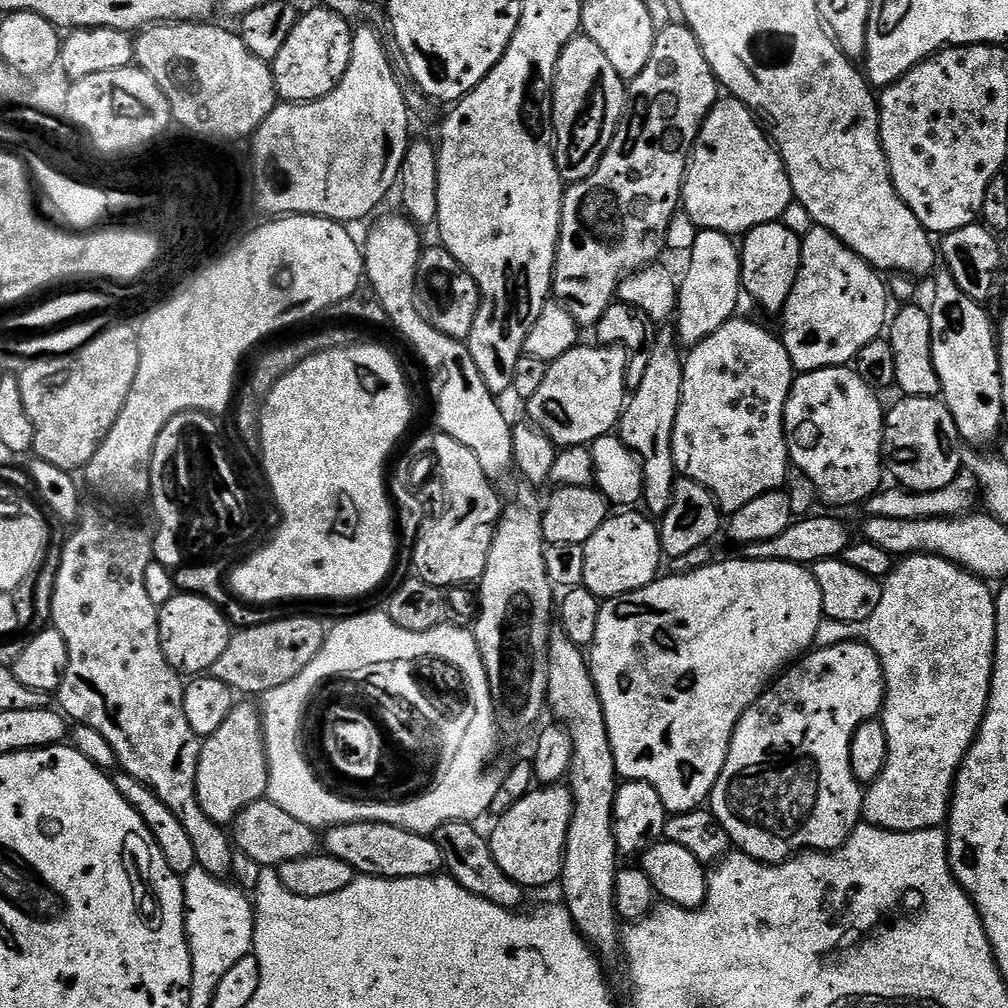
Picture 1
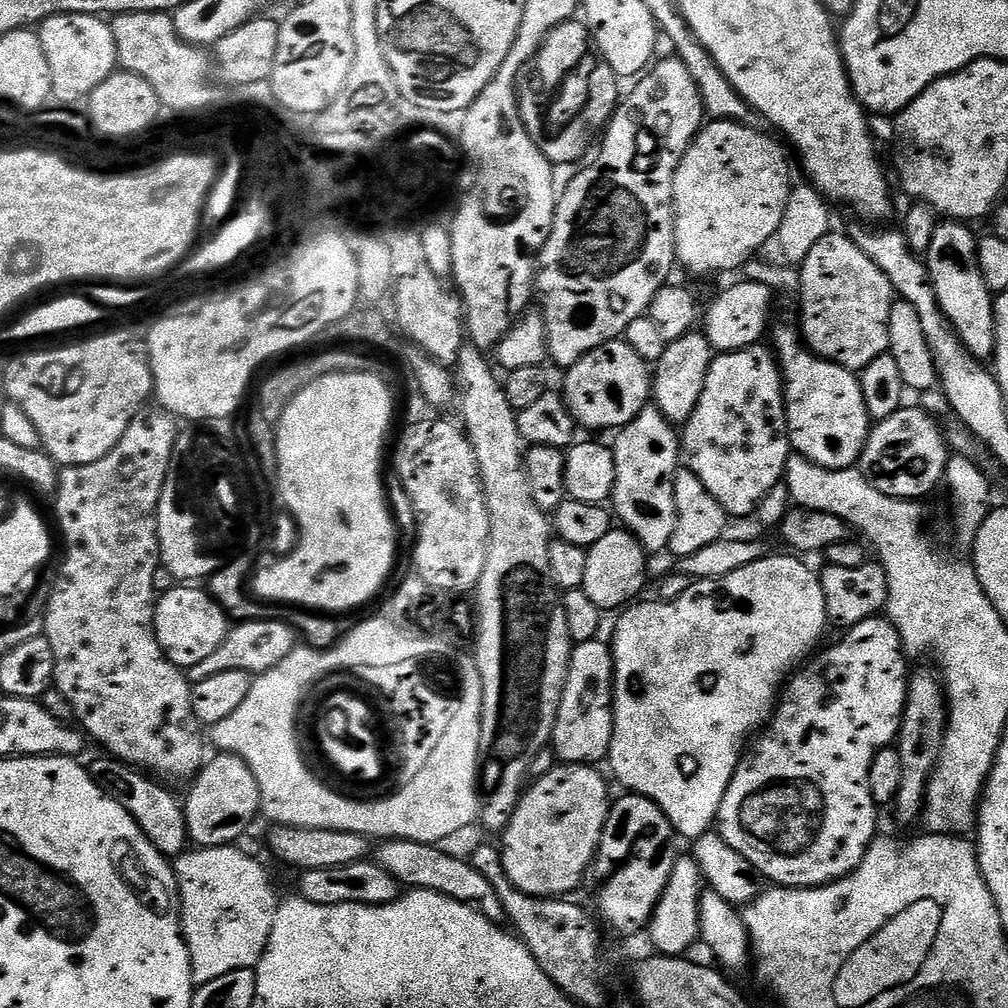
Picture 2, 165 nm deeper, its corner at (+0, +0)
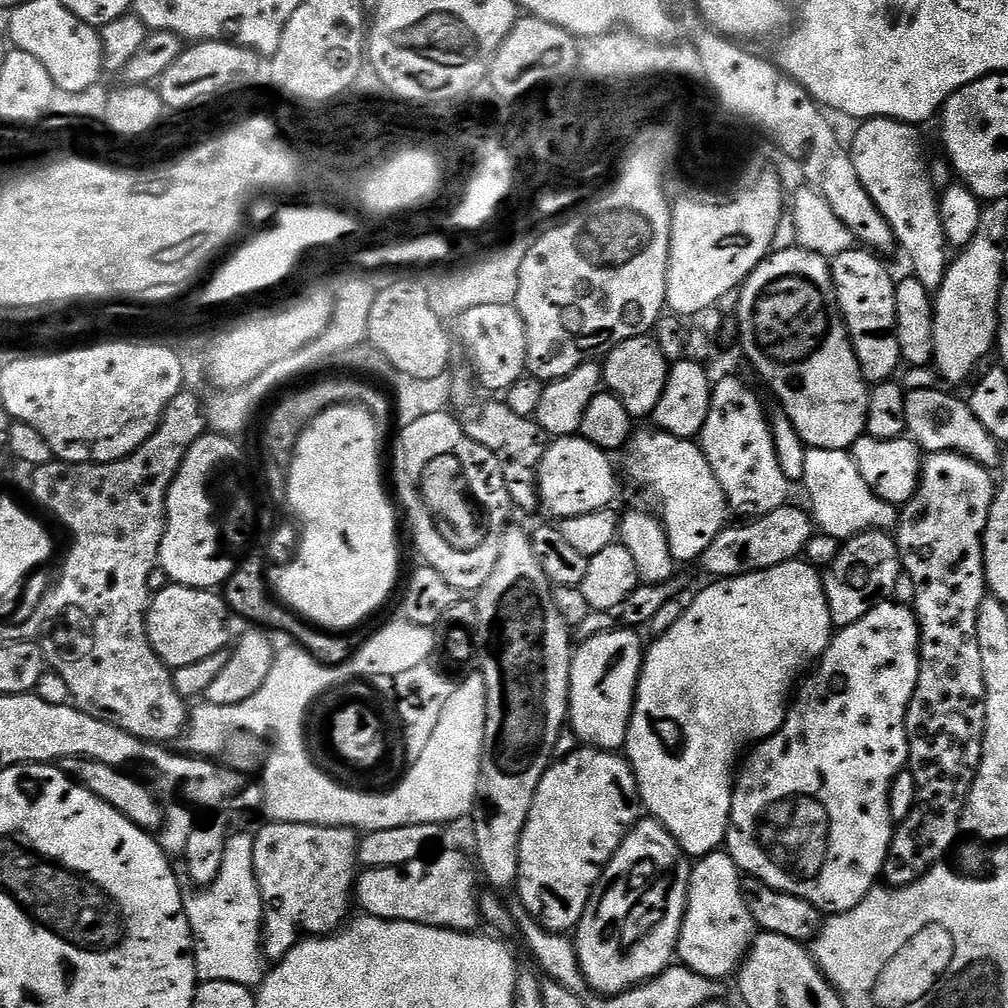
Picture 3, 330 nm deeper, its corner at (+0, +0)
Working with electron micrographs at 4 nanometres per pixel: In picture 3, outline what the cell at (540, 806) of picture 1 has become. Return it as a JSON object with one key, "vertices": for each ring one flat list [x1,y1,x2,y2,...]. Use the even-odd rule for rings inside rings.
{"vertices":[[580,746,565,760,549,763,538,782,526,826,522,830,518,874,514,885,515,891,520,891,519,903,524,905,524,909,533,916,537,924,551,932,565,934,575,929,604,868,612,861,612,855,624,841,624,835,641,816,642,805,640,794,636,791,636,776,623,755]]}

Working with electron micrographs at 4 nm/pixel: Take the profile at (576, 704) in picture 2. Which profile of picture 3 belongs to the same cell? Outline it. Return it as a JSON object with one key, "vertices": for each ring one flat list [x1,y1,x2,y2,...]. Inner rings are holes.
{"vertices":[[618,628,615,632,603,632,583,641,572,654,572,669,568,683,568,718,572,733,581,745,598,748,602,752,619,753,626,742,628,723,632,717,632,704,636,701,636,683,640,680,642,644,639,631]]}

